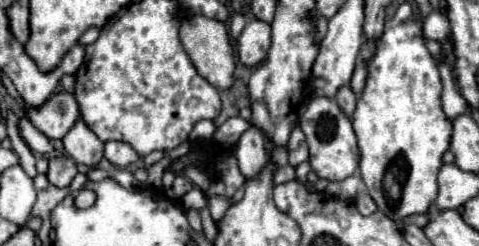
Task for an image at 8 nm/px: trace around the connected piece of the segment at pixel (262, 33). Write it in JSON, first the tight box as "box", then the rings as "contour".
{"box":[237,19,271,67],"contour":[[[249,19],[245,25],[239,41],[237,41],[237,51],[241,63],[247,67],[259,65],[265,59],[265,53],[271,45],[271,25],[259,19]]]}

